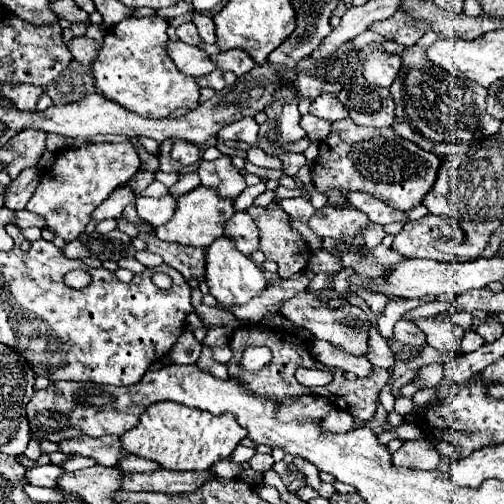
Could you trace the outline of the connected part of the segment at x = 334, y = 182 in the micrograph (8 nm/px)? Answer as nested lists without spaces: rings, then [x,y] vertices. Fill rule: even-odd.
[[[342,119],[332,123],[332,133],[320,143],[320,157],[314,163],[312,181],[314,189],[322,195],[332,189],[342,191],[344,197],[350,191],[364,191],[394,209],[408,211],[424,201],[436,181],[438,169],[440,159],[434,153],[398,137],[392,127],[360,127],[350,123],[350,119]]]

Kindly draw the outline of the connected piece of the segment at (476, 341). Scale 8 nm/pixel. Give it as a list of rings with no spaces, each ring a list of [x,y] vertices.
[[[466,331],[466,333],[464,333],[464,341],[462,341],[462,351],[464,351],[464,353],[476,351],[480,345],[484,345],[484,339],[480,339],[474,331]]]

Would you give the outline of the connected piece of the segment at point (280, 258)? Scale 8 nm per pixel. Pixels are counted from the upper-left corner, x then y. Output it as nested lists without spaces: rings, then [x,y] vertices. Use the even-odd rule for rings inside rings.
[[[270,203],[268,207],[252,205],[248,213],[260,229],[260,251],[266,259],[278,263],[278,275],[288,279],[302,271],[310,257],[308,243],[304,243],[302,235],[292,229],[286,211],[280,209],[278,203]]]

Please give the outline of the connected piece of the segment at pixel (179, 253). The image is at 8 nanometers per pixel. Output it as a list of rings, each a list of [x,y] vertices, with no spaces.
[[[135,203],[124,207],[124,217],[138,229],[138,239],[142,239],[146,243],[146,249],[150,253],[156,253],[164,259],[166,265],[174,267],[176,271],[180,271],[184,275],[184,279],[188,281],[190,277],[200,279],[204,275],[204,249],[202,247],[184,247],[180,243],[166,243],[160,241],[154,235],[154,227],[150,223],[144,223],[138,213],[136,213]]]

